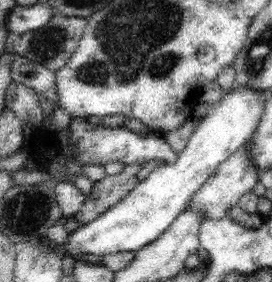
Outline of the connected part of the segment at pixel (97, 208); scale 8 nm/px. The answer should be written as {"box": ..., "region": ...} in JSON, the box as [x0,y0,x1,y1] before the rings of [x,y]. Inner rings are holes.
{"box":[72,163,143,227],"region":[[[131,163],[131,165],[125,165],[121,173],[105,176],[95,182],[81,209],[76,211],[72,218],[76,219],[80,227],[83,227],[119,203],[139,183],[135,175],[141,168],[143,165]]]}

